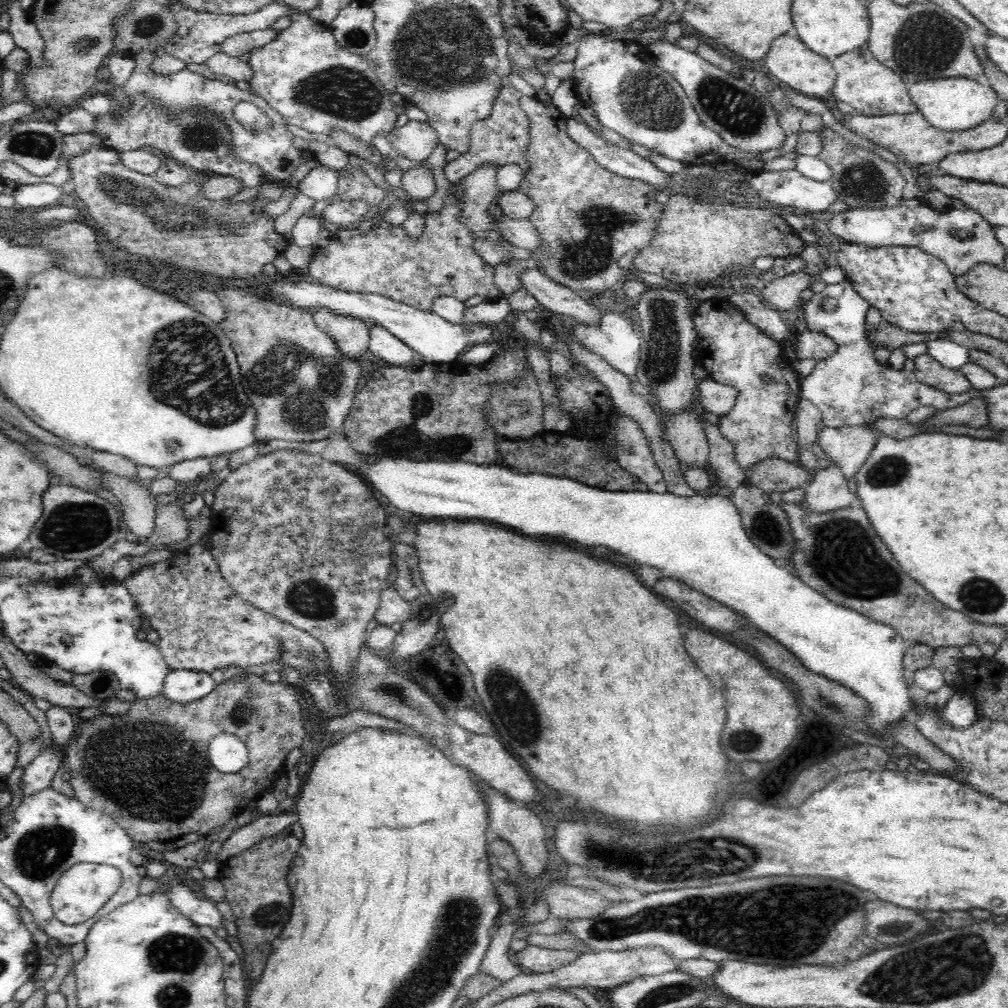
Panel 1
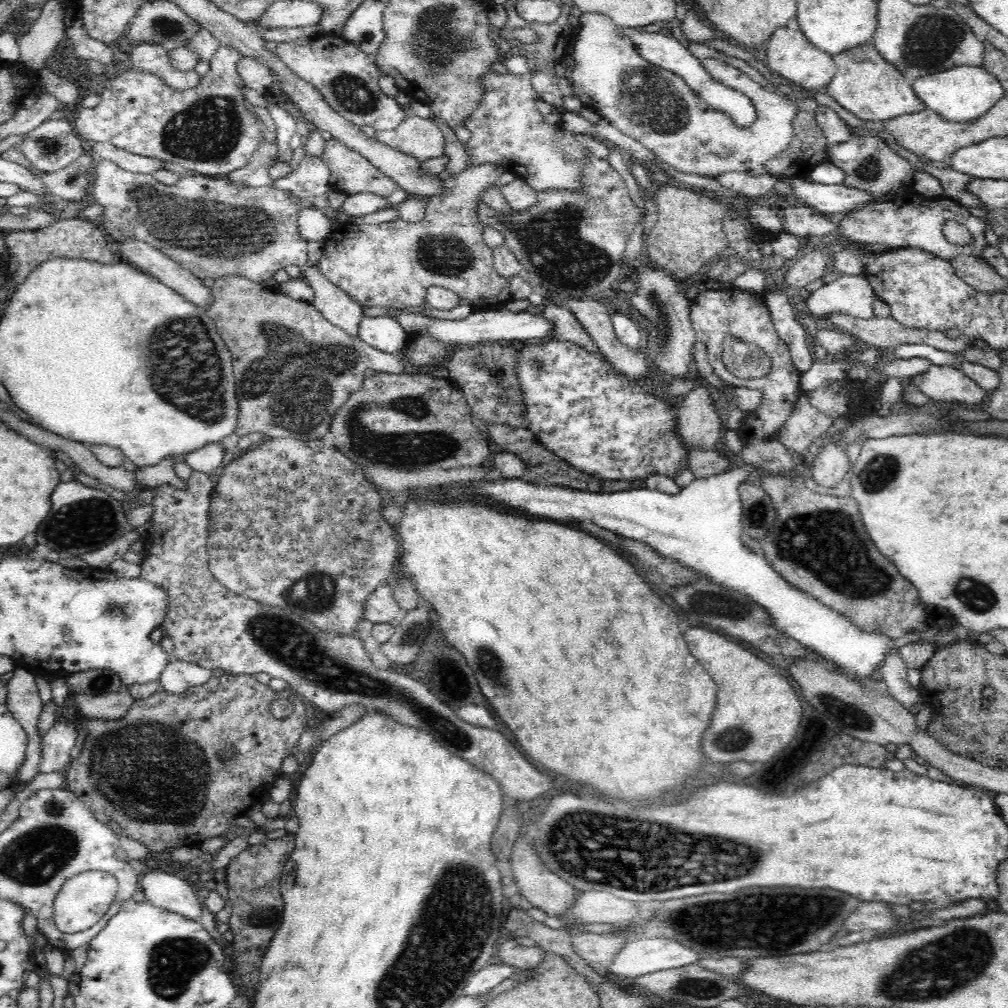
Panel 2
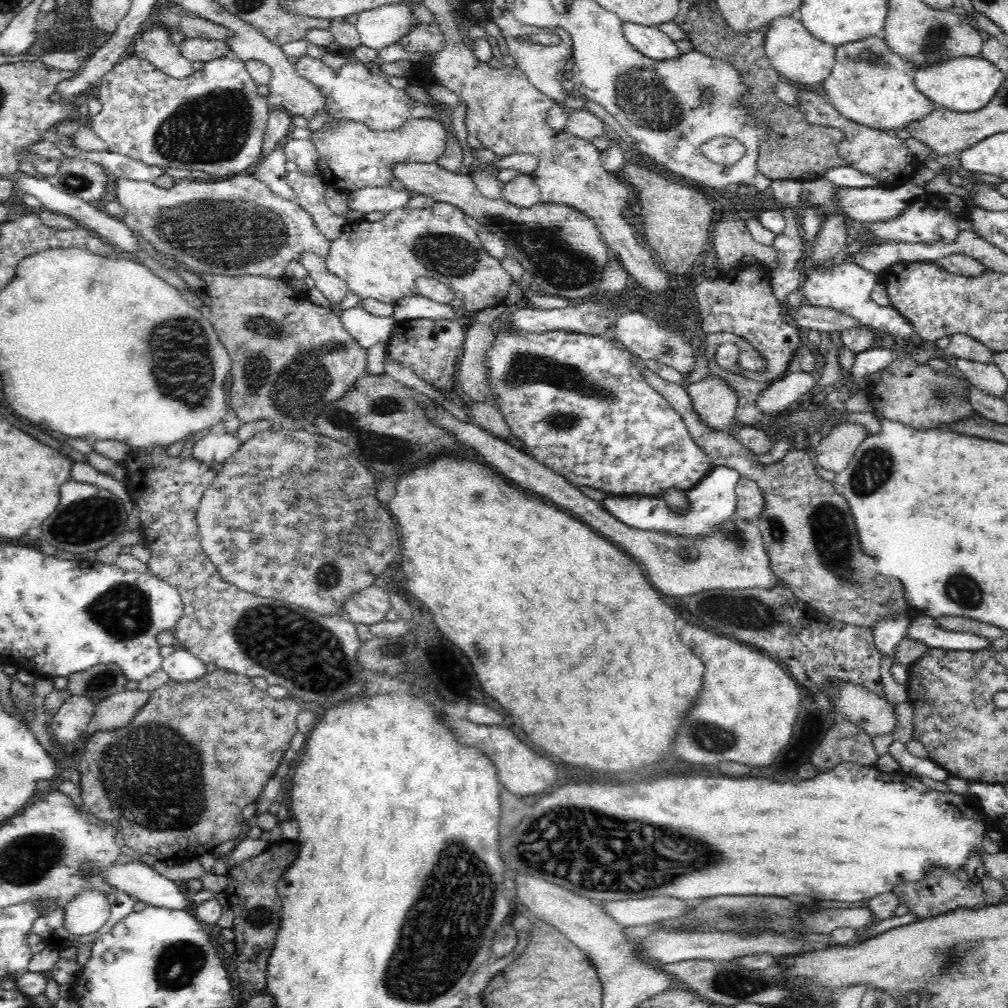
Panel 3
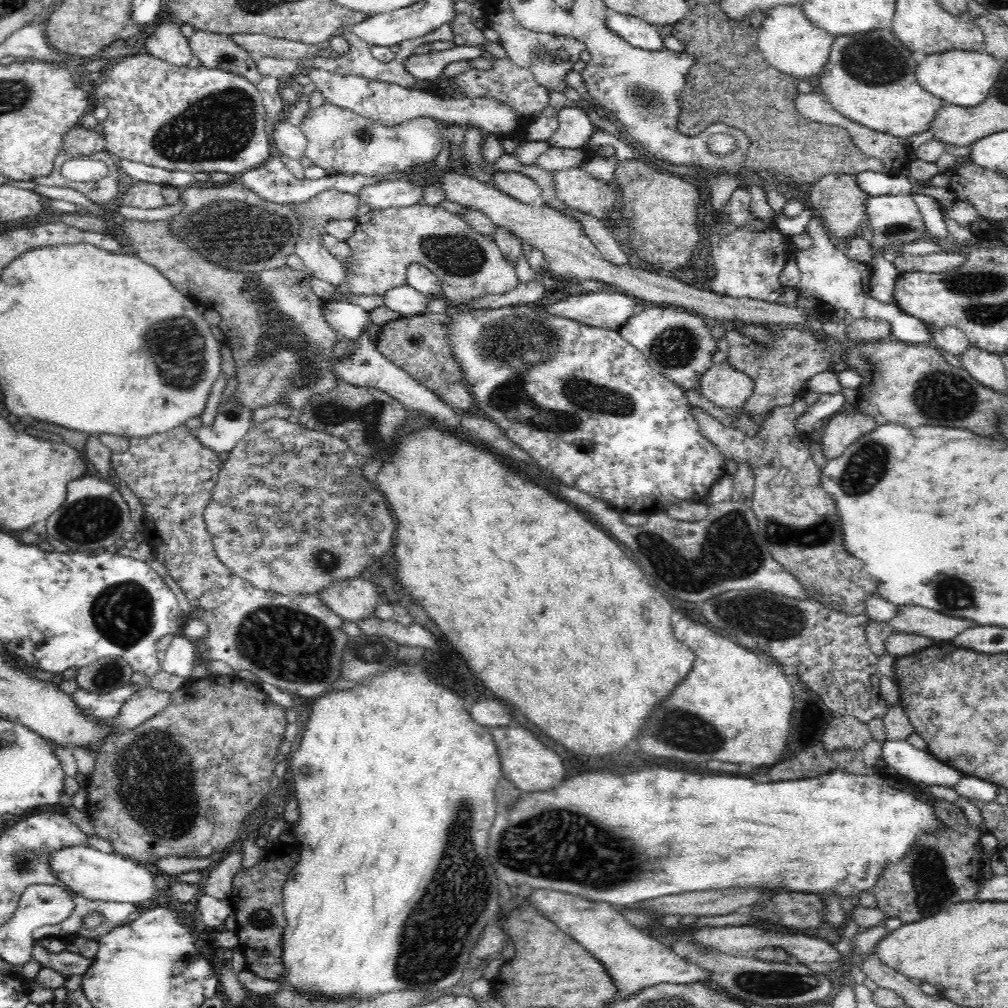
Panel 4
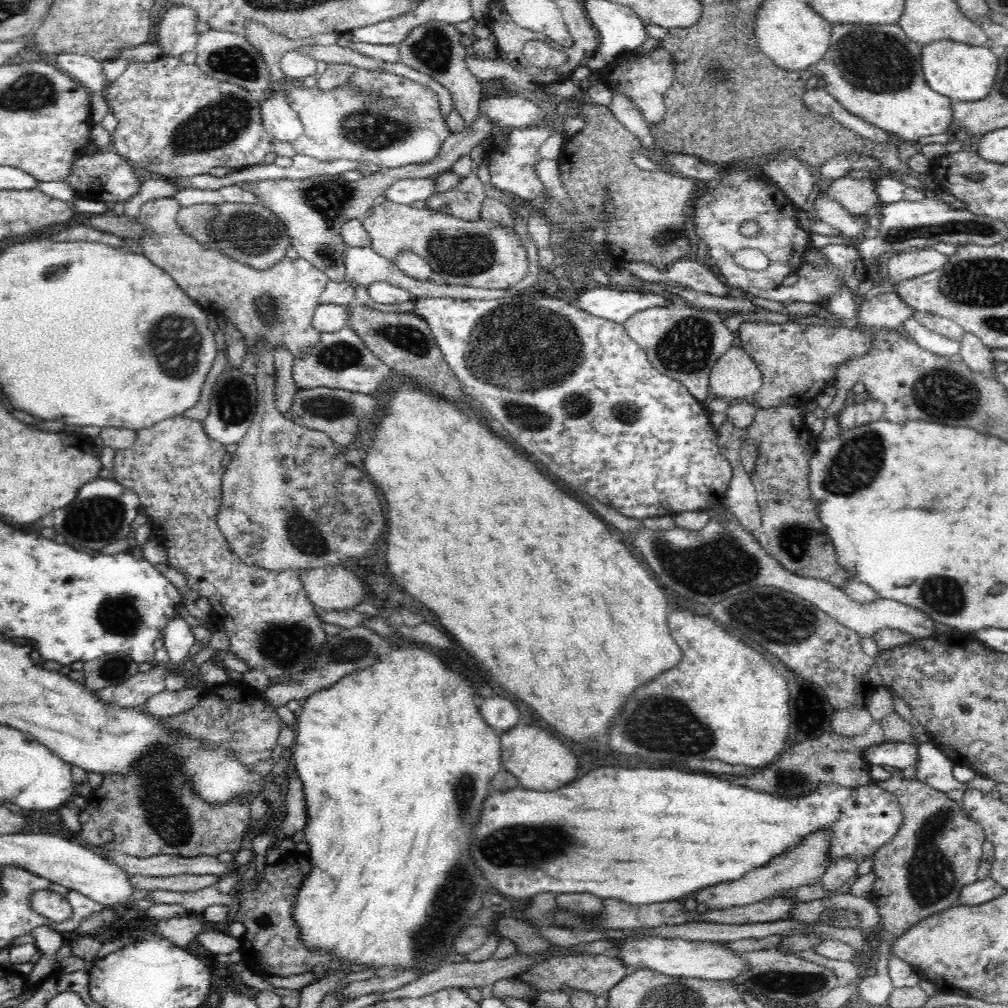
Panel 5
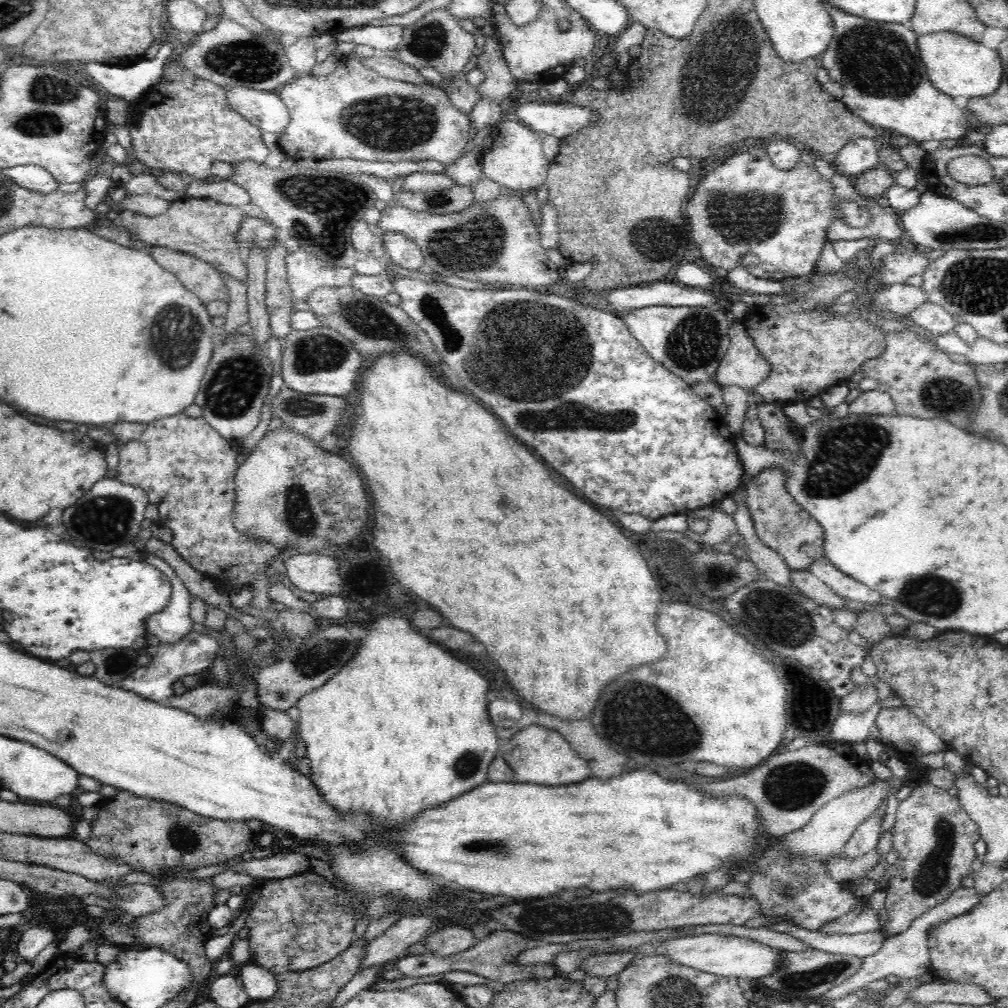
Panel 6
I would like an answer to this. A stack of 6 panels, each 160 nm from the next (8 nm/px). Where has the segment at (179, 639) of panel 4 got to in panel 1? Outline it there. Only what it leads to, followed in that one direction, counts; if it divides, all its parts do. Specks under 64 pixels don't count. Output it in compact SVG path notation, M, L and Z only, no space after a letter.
M173 670L168 673L164 686L165 698L177 703L191 703L208 697L218 684L209 672L197 670Z

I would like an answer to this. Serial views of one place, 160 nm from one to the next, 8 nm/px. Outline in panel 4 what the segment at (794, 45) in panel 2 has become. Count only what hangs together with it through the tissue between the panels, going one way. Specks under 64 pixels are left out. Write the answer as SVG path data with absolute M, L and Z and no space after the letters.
M802 5L776 6L765 15L758 33L758 46L765 61L780 73L798 80L820 75L828 64L834 37L826 30L814 26L802 11Z

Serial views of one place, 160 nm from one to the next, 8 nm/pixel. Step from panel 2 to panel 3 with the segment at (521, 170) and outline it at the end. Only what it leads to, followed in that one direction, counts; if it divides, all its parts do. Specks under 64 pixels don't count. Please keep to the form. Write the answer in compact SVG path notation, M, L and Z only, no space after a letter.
M456 31L456 38L452 46L442 49L434 59L434 75L443 86L452 91L466 103L464 122L468 128L468 135L482 143L499 157L528 154L536 157L536 170L530 174L541 192L541 203L562 203L576 208L588 215L598 227L603 239L609 246L612 254L622 263L626 272L634 278L637 286L650 292L650 294L666 294L669 289L670 279L662 266L648 253L634 237L634 227L622 217L622 208L627 204L627 183L620 177L609 173L600 162L601 151L592 144L576 137L568 130L556 131L548 125L548 111L552 109L553 101L537 90L519 67L505 66L500 69L492 68L472 52Z

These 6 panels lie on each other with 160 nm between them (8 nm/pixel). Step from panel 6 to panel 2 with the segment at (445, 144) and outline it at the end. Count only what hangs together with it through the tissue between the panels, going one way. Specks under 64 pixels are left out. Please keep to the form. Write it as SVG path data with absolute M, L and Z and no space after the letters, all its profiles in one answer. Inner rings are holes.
M409 113L394 130L377 131L375 139L420 161L444 154L445 137L433 119ZM333 137L326 141L322 158L331 170L331 188L339 191L343 197L370 193L386 199L397 190L397 184L391 178L376 169L360 153Z

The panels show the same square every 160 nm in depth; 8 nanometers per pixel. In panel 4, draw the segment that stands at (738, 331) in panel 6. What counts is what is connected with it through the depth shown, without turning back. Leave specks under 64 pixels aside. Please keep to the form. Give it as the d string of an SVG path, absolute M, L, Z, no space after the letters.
M728 363L712 365L704 372L698 391L716 409L726 411L744 404L752 394L752 379Z

